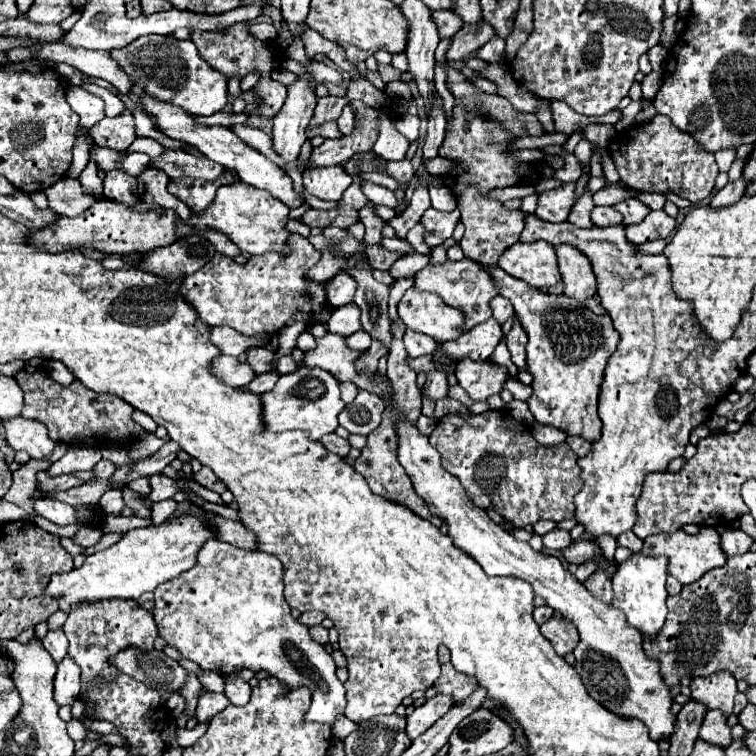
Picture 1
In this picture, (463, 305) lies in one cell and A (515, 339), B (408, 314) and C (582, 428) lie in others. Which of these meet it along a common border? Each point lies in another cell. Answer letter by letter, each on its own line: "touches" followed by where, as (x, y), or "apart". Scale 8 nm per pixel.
A: apart
B: touches (444, 302)
C: touches (493, 279)

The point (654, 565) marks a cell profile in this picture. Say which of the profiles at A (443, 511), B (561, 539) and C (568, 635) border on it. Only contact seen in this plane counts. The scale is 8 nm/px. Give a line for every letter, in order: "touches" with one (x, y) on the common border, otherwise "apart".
A: touches (626, 619)
B: apart
C: apart

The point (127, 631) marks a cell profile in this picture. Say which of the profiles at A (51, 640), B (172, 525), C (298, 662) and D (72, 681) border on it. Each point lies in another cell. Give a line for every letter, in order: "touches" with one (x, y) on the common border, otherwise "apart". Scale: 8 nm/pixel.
A: touches (66, 638)
B: touches (100, 601)
C: touches (155, 623)
D: touches (79, 669)

